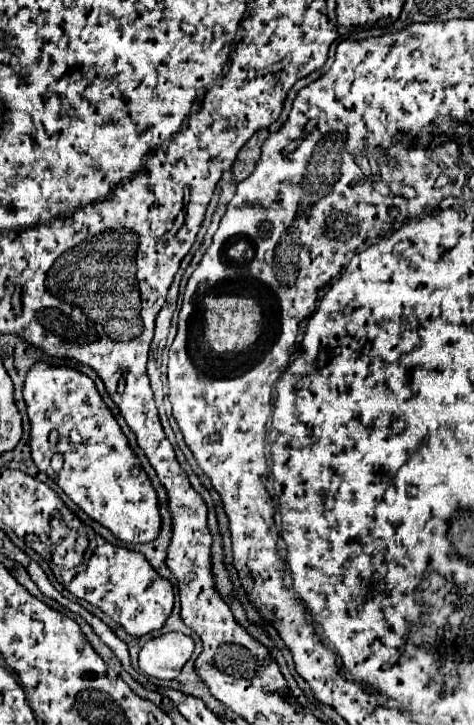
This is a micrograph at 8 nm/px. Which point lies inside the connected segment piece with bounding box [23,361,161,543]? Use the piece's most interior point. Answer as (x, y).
(103, 477)

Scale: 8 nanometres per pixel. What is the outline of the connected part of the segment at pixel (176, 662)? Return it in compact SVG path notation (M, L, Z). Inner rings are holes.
M163 633L149 639L139 653L139 667L155 679L175 679L189 661L195 643L183 633Z

